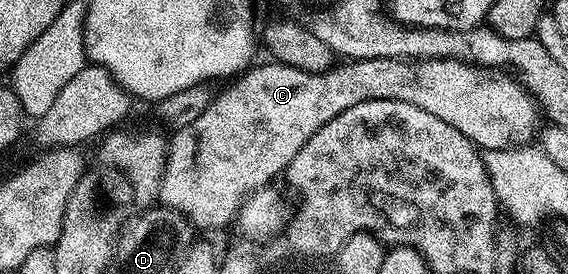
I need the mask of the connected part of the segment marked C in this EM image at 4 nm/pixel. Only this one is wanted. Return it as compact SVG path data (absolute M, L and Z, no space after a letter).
M396 57L394 59L357 59L354 61L340 62L340 67L338 65L332 65L325 71L302 71L301 69L293 69L284 63L276 63L274 61L266 62L261 64L260 67L252 66L250 69L244 70L234 80L236 83L232 87L227 88L220 95L218 92L212 98L211 104L207 106L205 113L201 113L201 117L197 117L197 121L178 128L174 132L176 134L175 137L170 138L167 172L163 178L161 199L166 206L186 215L195 224L196 228L223 227L226 223L234 224L239 210L242 209L246 199L254 191L266 188L270 184L267 183L270 179L275 179L278 175L280 178L293 161L293 157L297 157L301 145L305 145L305 141L309 141L309 137L313 137L313 133L317 133L317 129L321 129L321 125L333 121L333 117L345 113L345 109L353 109L353 105L361 105L365 101L405 101L409 105L417 105L417 109L425 109L425 113L433 113L433 117L441 117L441 121L445 121L445 125L453 125L453 129L465 133L465 137L469 137L469 141L484 152L528 146L534 140L531 138L534 137L535 130L539 127L539 117L541 119L540 108L537 106L531 92L527 90L514 74L508 73L503 69L466 63L462 59L404 59L402 57Z

